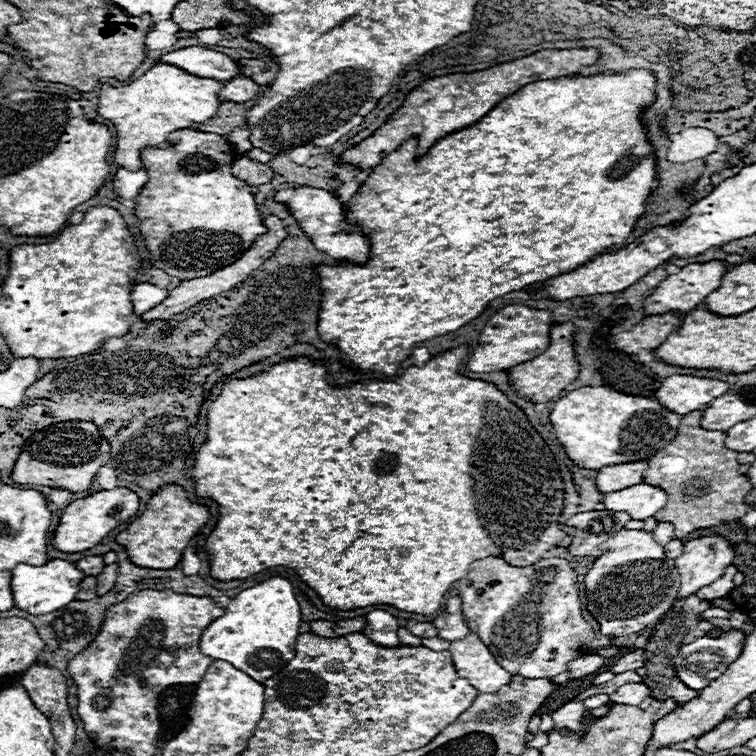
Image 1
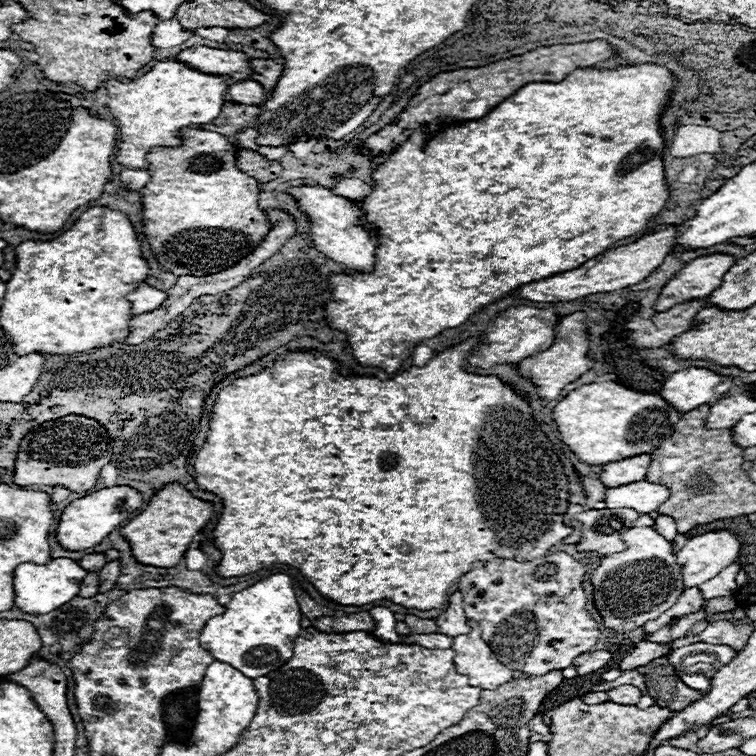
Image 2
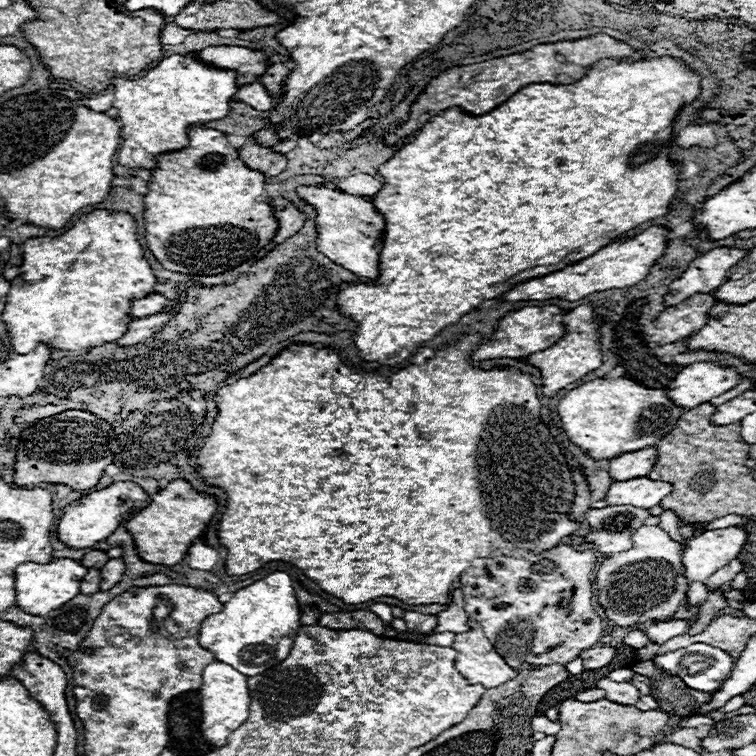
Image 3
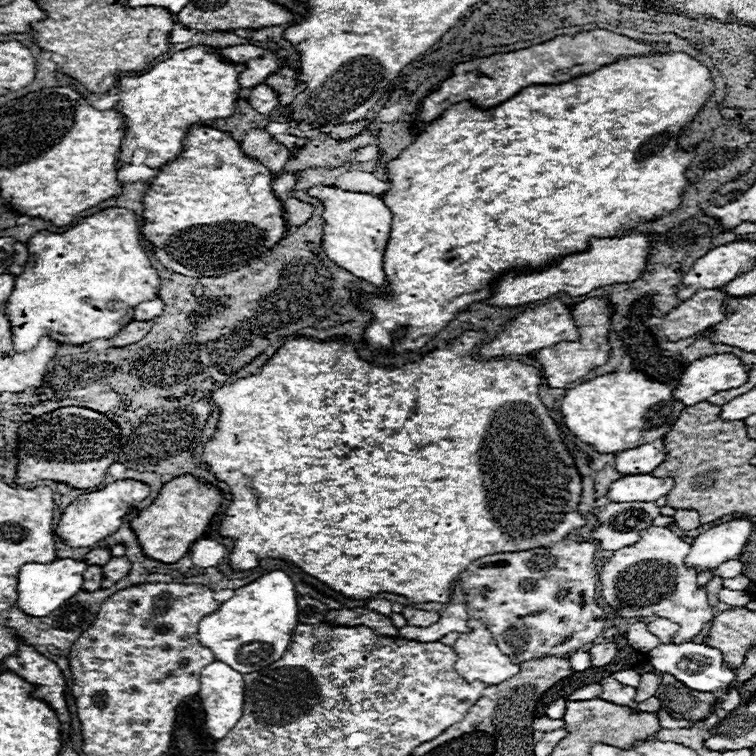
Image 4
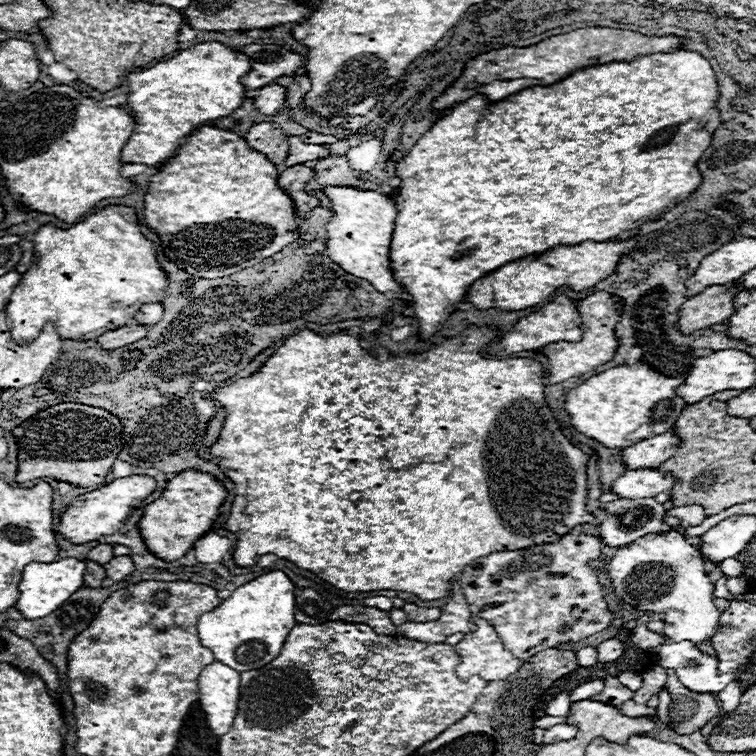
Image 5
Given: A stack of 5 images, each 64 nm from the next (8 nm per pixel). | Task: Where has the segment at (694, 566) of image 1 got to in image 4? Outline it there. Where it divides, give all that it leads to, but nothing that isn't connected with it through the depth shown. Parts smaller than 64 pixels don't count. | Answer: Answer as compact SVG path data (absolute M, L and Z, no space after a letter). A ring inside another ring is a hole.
M746 518L730 520L706 530L694 538L688 554L688 566L696 566L698 570L718 568L722 562L736 558L748 544L752 530L754 526Z

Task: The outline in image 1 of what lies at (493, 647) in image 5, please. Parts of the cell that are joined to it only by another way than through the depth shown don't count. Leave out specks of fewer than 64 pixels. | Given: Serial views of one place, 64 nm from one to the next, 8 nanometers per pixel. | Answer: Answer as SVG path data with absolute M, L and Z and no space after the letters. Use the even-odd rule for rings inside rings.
M468 620L470 634L452 642L450 652L460 678L466 678L480 692L496 692L506 686L512 676L494 660L488 646L478 638L478 626Z

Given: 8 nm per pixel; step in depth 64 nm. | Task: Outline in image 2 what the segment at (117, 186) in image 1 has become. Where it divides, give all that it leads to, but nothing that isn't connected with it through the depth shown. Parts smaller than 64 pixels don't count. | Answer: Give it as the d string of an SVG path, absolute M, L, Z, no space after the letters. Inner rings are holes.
M124 168L122 174L120 174L120 180L126 184L126 190L140 190L140 188L144 188L148 184L150 174L148 174L148 170Z

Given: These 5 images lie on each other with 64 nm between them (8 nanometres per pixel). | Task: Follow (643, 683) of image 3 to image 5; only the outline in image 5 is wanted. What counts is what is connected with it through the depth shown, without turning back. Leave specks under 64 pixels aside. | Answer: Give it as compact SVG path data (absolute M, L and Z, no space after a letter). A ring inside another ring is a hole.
M658 665L652 666L648 672L642 672L642 688L634 692L632 700L638 704L646 704L654 695L658 695L660 688L665 685L667 679L666 669Z

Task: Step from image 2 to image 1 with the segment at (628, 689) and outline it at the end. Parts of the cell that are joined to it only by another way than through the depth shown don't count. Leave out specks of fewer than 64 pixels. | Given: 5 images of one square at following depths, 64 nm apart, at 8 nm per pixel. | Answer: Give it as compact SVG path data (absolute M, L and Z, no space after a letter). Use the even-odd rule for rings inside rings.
M624 684L616 692L610 694L610 702L638 706L646 696L650 696L650 688L646 684Z

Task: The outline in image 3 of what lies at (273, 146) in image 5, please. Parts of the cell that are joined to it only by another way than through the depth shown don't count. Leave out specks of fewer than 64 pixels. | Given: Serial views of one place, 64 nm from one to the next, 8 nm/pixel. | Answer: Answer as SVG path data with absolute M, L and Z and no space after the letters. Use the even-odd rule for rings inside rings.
M252 134L246 136L246 142L238 152L240 152L240 158L244 160L244 164L248 164L248 168L262 170L266 176L278 176L286 168L286 156L272 152L272 148L258 146L258 142Z

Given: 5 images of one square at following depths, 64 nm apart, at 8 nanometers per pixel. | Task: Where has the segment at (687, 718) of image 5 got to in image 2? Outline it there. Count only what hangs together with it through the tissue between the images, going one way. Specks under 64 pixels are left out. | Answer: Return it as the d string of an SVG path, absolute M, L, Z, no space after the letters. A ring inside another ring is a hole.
M654 660L652 664L638 668L638 672L644 674L646 678L648 696L652 696L658 706L670 708L672 712L680 712L684 706L690 706L692 702L700 700L700 696L704 696L702 692L696 692L686 684L682 684L678 676L662 676L660 674L662 666L664 662Z

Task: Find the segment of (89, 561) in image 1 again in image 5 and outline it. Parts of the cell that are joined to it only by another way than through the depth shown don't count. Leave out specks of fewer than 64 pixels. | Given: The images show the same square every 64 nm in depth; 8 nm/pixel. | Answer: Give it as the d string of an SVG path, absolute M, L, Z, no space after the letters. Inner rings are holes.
M98 544L96 548L92 548L90 552L88 552L88 560L94 560L94 562L98 562L98 564L106 564L108 560L112 560L112 556L114 556L114 546L112 544Z

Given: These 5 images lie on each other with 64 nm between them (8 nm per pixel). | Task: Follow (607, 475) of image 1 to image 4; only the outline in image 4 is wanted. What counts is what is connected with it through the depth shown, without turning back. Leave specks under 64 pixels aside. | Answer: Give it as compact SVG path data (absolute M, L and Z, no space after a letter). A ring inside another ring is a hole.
M664 438L640 444L636 448L624 450L616 456L616 470L626 474L648 474L654 468L658 468L668 454L668 448L664 446Z

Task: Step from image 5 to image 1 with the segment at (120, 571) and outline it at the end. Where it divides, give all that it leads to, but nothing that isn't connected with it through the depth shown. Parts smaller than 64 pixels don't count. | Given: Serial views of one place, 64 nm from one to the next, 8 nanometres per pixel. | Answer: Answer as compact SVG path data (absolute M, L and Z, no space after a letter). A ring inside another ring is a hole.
M108 564L108 566L104 566L104 570L96 576L96 578L98 578L96 592L98 592L98 594L106 594L106 592L114 586L116 576L118 576L118 564Z

